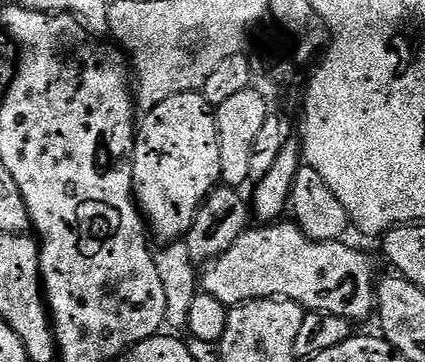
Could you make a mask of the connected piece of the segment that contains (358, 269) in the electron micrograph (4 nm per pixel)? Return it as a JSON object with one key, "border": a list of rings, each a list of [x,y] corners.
{"border":[[[267,222],[262,226],[248,227],[241,238],[237,238],[237,242],[225,250],[225,254],[206,265],[204,272],[207,273],[201,276],[202,291],[228,306],[246,304],[249,300],[292,300],[307,312],[337,314],[352,322],[367,320],[370,316],[372,319],[377,308],[374,262],[361,249],[350,248],[343,240],[317,242],[304,234],[294,222]]]}

